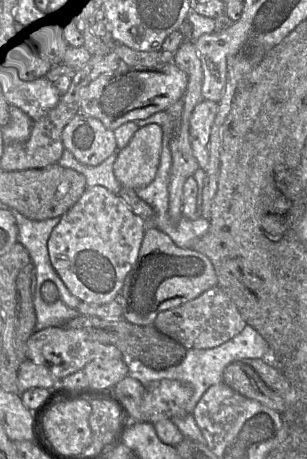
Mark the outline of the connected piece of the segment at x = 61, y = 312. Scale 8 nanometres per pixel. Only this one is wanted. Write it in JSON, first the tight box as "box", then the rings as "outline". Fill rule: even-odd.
{"box":[33,287,81,330],"outline":[[[41,287],[34,289],[33,303],[36,313],[35,330],[64,325],[69,320],[81,315],[77,309],[67,306],[61,299],[54,303],[45,302],[41,296]]]}

